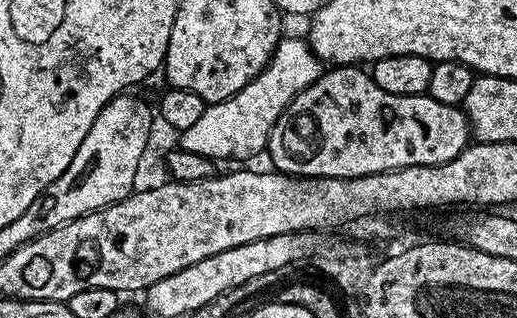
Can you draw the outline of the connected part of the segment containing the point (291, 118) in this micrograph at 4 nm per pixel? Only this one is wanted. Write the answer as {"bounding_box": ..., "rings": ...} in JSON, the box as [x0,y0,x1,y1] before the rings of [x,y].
{"bounding_box":[267,66,469,178],"rings":[[[333,66],[322,71],[317,81],[307,86],[285,107],[271,126],[267,156],[273,159],[276,171],[296,178],[339,178],[370,176],[407,166],[431,166],[451,162],[469,147],[469,120],[460,107],[443,106],[429,95],[400,96],[387,94],[375,86],[372,75],[361,66]]]}

